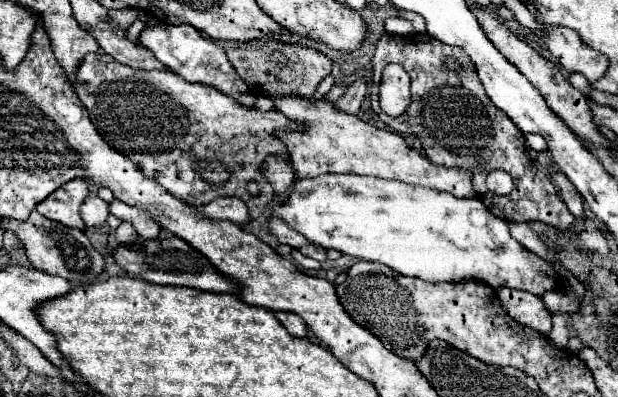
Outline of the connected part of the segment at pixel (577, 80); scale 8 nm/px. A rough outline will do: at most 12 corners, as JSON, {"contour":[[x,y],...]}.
{"contour":[[582,74],[570,76],[570,84],[574,88],[592,94],[594,92],[592,84]]}

